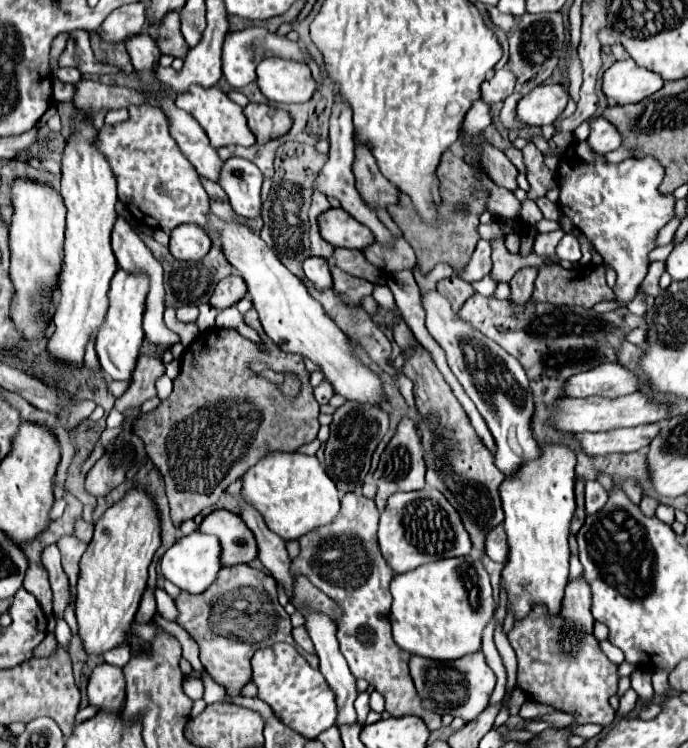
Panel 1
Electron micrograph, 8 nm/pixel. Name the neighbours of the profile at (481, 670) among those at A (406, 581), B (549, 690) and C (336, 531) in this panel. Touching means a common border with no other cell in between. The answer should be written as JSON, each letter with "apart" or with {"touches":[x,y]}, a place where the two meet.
{"A":{"touches":[445,660]},"B":"apart","C":{"touches":[417,692]}}

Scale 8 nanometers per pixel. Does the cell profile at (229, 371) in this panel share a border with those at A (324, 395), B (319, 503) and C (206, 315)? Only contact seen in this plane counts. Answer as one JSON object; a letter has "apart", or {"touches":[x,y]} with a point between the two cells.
{"A":{"touches":[315,398]},"B":{"touches":[265,456]},"C":{"touches":[207,330]}}

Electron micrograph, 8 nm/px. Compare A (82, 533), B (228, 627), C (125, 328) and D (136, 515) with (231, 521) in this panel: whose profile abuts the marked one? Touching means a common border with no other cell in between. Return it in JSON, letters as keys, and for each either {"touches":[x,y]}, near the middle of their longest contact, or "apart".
{"A":"apart","B":{"touches":[235,564]},"C":"apart","D":"apart"}

